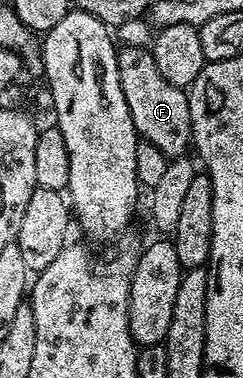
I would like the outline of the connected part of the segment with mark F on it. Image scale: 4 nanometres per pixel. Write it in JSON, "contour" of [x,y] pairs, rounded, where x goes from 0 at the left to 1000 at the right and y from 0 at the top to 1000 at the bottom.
{"contour":[[[498,119],[477,138],[477,156],[486,159],[486,201],[502,212],[502,243],[519,249],[519,286],[535,286],[535,317],[551,317],[551,339],[560,341],[564,357],[580,368],[593,365],[646,397],[658,407],[679,407],[679,421],[704,423],[712,418],[737,418],[761,405],[757,394],[778,394],[790,373],[790,320],[782,317],[782,275],[774,272],[774,251],[761,230],[720,228],[700,222],[700,212],[683,212],[683,201],[667,201],[667,190],[650,190],[650,169],[634,169],[634,148],[626,146],[621,130],[584,122],[527,122]]]}

